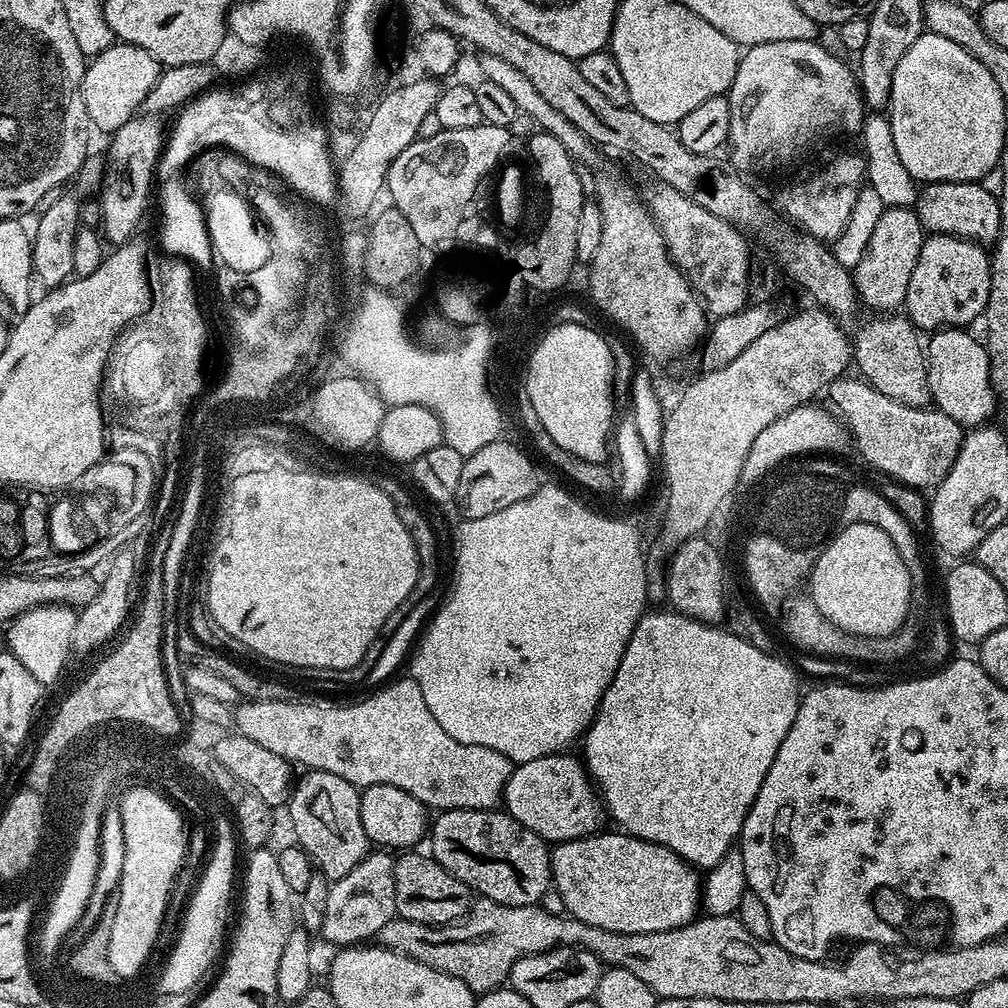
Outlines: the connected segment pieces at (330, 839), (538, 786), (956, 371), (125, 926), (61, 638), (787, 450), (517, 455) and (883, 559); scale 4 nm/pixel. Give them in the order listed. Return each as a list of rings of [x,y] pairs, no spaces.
[[[308,770],[305,776],[295,781],[292,794],[288,798],[286,811],[292,823],[295,843],[303,848],[311,858],[315,871],[322,873],[331,882],[341,880],[358,862],[362,862],[370,851],[370,841],[366,830],[362,830],[362,810],[360,809],[361,789],[338,778],[338,774]]]
[[[568,755],[543,756],[515,765],[504,787],[502,804],[508,815],[553,845],[595,836],[606,824],[606,809],[588,769],[577,757]]]
[[[963,327],[942,328],[931,333],[926,340],[926,363],[928,366],[928,385],[932,395],[932,404],[946,413],[954,422],[958,422],[965,429],[975,428],[989,423],[993,419],[992,410],[996,410],[998,401],[991,388],[990,362],[987,358],[987,350],[979,339],[971,336],[971,331]]]
[[[129,787],[124,793],[118,807],[122,814],[122,838],[126,838],[126,858],[122,858],[118,911],[114,927],[110,930],[108,957],[114,970],[132,972],[139,977],[160,936],[164,911],[168,908],[168,895],[184,864],[186,820],[181,809],[160,790]]]
[[[39,604],[37,608],[26,610],[7,625],[7,651],[13,652],[18,662],[22,662],[22,666],[26,666],[26,670],[30,670],[30,674],[34,674],[42,686],[54,683],[68,664],[76,614],[77,609],[66,604]]]
[[[809,402],[779,416],[750,446],[750,454],[744,463],[743,479],[759,481],[773,469],[801,454],[833,454],[846,444],[846,429],[827,407],[819,408],[819,403]]]
[[[501,438],[482,446],[482,450],[465,459],[454,504],[460,507],[459,515],[463,519],[486,518],[486,514],[506,510],[506,506],[514,506],[514,502],[530,498],[541,484],[531,458],[518,445],[511,444],[507,438]]]
[[[854,524],[835,533],[823,546],[810,575],[811,600],[835,627],[854,635],[882,636],[896,632],[911,606],[911,576],[894,542],[878,526]]]

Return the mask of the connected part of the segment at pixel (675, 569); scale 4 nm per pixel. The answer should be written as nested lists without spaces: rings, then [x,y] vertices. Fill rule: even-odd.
[[[693,538],[671,553],[672,561],[666,567],[666,600],[675,611],[691,620],[719,625],[726,616],[726,583],[720,552],[705,538]]]

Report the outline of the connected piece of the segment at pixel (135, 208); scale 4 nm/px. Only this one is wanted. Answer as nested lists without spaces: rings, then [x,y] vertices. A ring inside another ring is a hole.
[[[137,114],[111,133],[108,156],[104,160],[104,178],[100,181],[98,201],[101,206],[102,236],[109,245],[124,244],[137,235],[136,227],[148,208],[148,195],[154,192],[156,163],[164,149],[166,124],[161,117]]]

